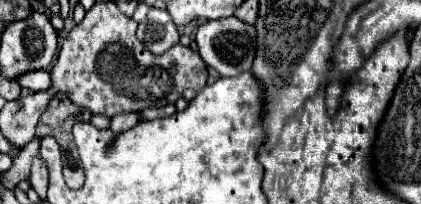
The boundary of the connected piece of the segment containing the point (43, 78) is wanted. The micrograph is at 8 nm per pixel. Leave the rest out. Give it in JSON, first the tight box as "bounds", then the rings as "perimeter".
{"bounds":[16,70,52,92],"perimeter":[[[38,70],[38,72],[28,72],[24,76],[18,76],[16,82],[30,92],[38,92],[38,90],[48,90],[52,86],[50,74],[46,70]]]}

